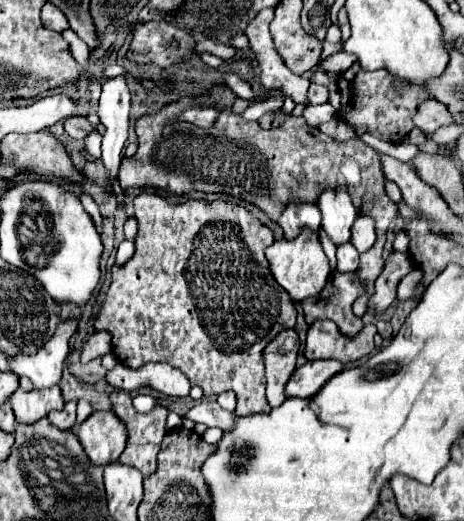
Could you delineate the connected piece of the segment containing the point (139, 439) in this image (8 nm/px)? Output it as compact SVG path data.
M111 392L111 402L113 402L113 412L125 422L127 432L129 432L129 442L127 442L127 448L125 448L125 452L121 454L119 462L137 468L145 478L151 476L151 474L157 470L157 452L159 452L159 448L161 448L163 436L167 434L167 428L165 428L167 414L169 414L167 408L157 406L157 408L155 408L153 412L149 412L149 414L139 414L139 412L135 412L135 408L131 406L131 396L129 396L129 394L123 394L123 392Z

